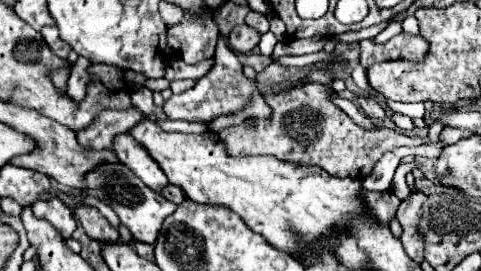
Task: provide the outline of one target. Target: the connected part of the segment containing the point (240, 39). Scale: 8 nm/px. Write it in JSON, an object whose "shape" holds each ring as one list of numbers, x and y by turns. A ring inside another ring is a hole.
{"shape":[[247,24,235,26,229,34,229,44,235,52,251,52,259,42,259,32,255,28,249,28]]}

